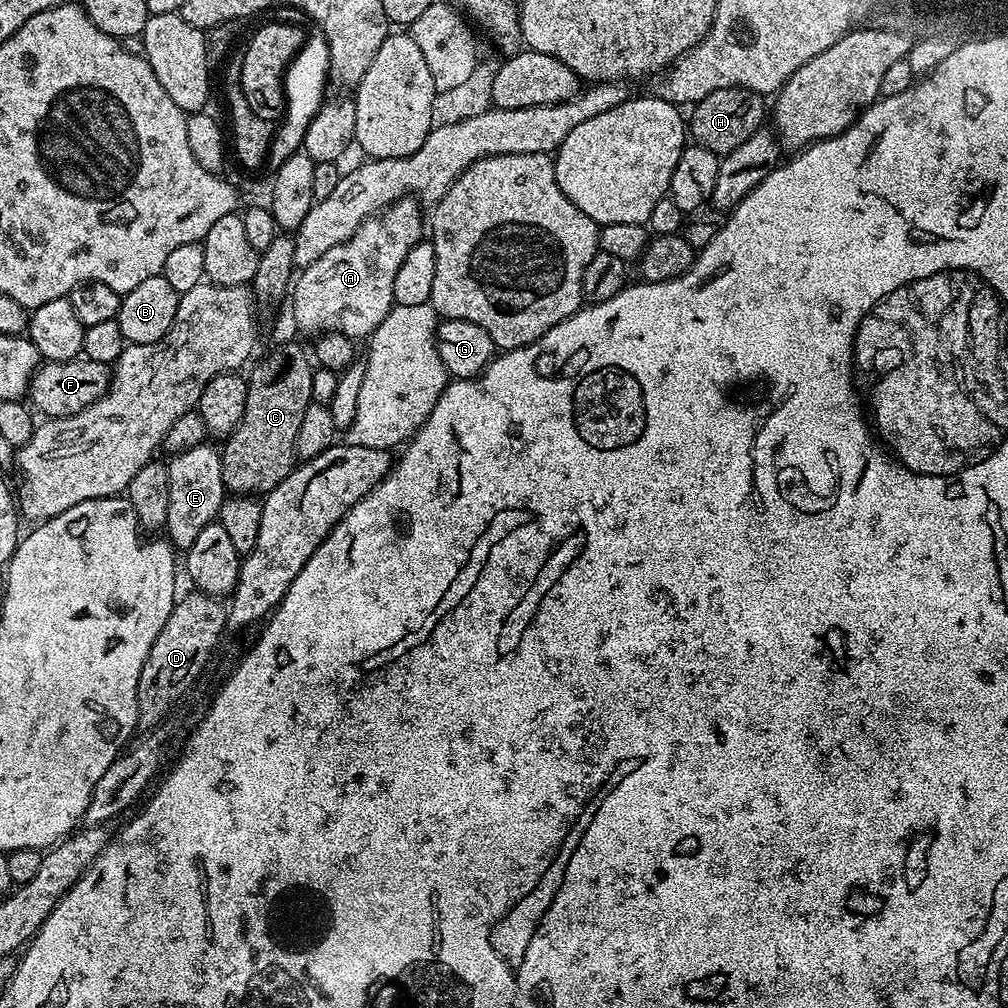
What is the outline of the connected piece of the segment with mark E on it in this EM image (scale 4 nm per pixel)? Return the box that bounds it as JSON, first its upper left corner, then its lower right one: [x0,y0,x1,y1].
[166,442,226,550]

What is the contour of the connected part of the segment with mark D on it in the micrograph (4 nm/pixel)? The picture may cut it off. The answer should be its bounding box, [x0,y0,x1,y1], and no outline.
[138,590,228,730]

